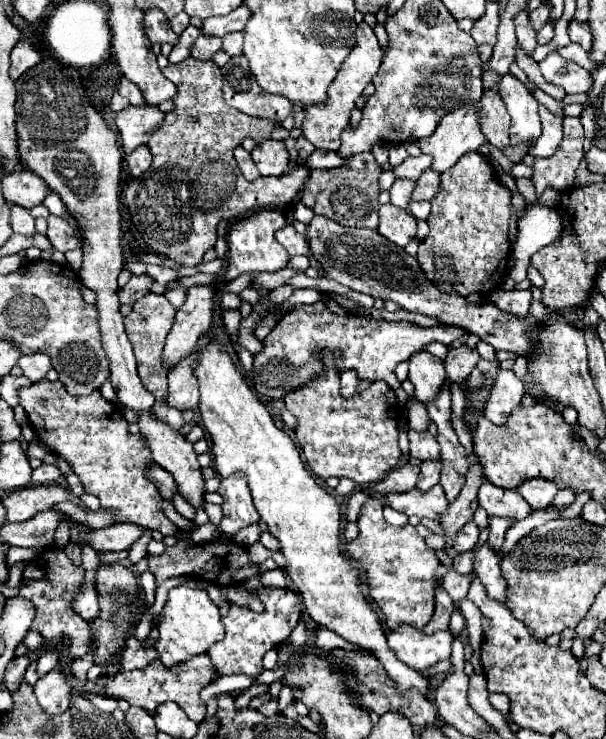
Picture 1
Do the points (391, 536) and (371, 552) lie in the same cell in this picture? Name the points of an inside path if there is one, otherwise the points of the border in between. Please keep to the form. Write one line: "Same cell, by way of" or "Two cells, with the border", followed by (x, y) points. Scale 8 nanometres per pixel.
Same cell, by way of (377, 546)

